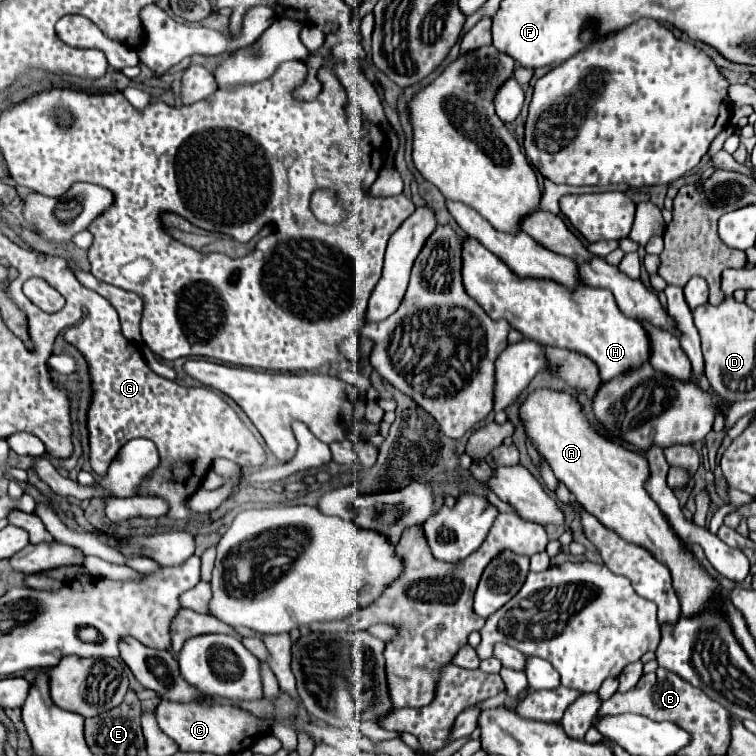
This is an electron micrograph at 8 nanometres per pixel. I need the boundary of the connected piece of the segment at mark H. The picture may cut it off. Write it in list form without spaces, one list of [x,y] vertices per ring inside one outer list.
[[[474,238],[464,242],[462,258],[464,288],[490,318],[508,320],[508,324],[522,332],[524,338],[532,338],[544,346],[584,354],[598,366],[602,382],[634,370],[640,366],[640,362],[650,362],[650,338],[646,328],[640,322],[624,316],[608,290],[582,286],[576,292],[570,292],[552,280],[518,278],[498,256],[494,256]]]

